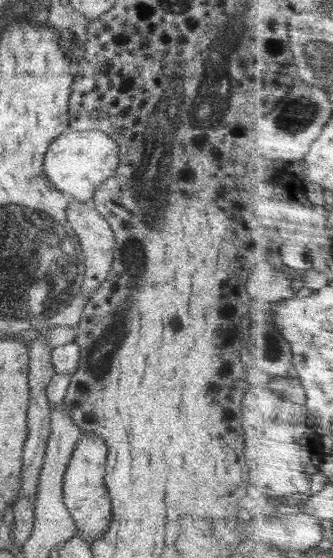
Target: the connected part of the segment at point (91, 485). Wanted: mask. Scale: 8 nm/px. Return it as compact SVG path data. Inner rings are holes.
M83 432L71 454L63 480L63 502L78 532L90 536L91 541L101 537L112 522L112 506L105 485L107 447L104 440Z

